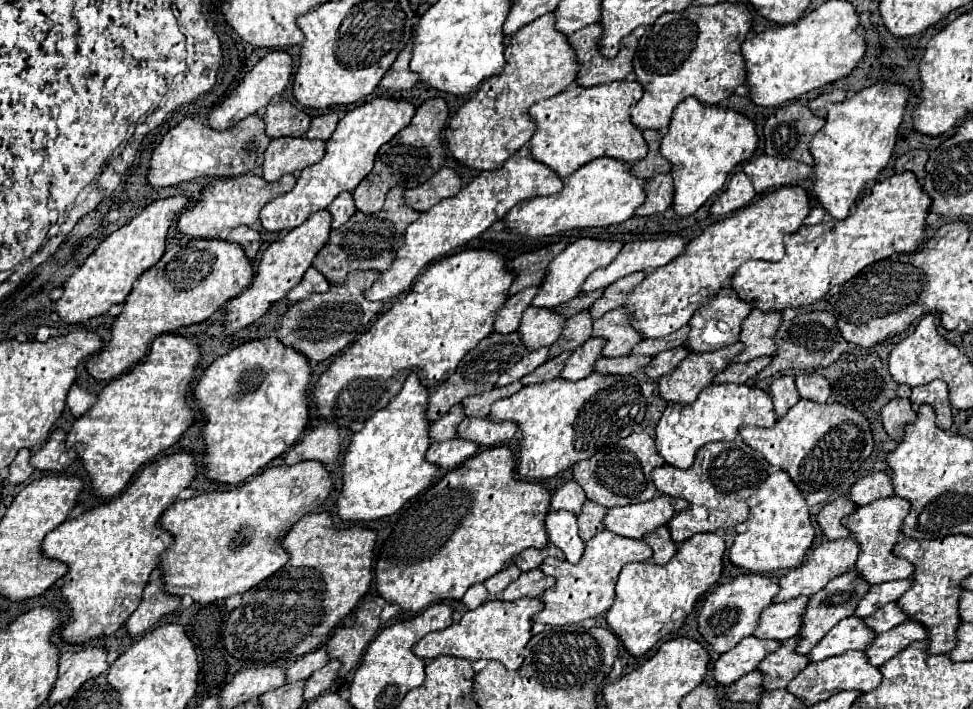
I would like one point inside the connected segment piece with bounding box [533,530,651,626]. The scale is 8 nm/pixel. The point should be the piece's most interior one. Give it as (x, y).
(585, 590)

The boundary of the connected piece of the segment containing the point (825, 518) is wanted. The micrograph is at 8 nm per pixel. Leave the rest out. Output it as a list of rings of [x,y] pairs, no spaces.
[[[841,496],[841,498],[829,502],[829,504],[819,512],[819,516],[817,516],[817,520],[819,520],[825,536],[827,536],[829,540],[851,536],[851,530],[847,530],[847,528],[841,524],[841,518],[853,514],[857,508],[859,508],[859,506],[855,506],[855,502],[851,502],[851,498],[847,498],[847,496]]]

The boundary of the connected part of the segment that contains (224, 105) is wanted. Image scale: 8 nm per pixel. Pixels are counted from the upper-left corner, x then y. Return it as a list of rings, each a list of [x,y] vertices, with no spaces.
[[[273,50],[269,52],[263,60],[259,60],[253,70],[241,80],[241,84],[209,114],[209,126],[215,130],[227,130],[231,126],[235,126],[239,120],[247,118],[249,114],[255,114],[259,110],[263,110],[273,96],[281,94],[289,80],[291,80],[291,70],[293,70],[293,58],[291,54],[287,54],[285,50]]]

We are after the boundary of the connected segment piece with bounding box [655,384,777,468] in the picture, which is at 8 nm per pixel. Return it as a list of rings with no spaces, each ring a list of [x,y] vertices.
[[[713,384],[701,392],[693,404],[669,404],[657,424],[657,452],[665,458],[667,464],[677,468],[689,468],[695,460],[695,454],[707,442],[735,440],[743,424],[771,428],[777,422],[773,402],[769,392],[761,388],[749,388],[745,384]]]

